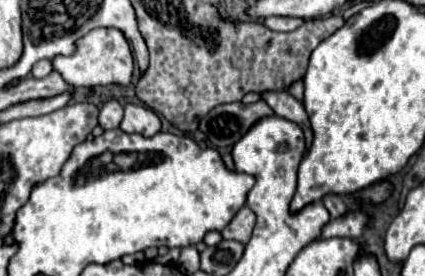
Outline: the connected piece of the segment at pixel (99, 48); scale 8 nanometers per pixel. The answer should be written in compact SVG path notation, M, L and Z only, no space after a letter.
M93 29L81 41L77 41L77 53L71 57L55 57L53 67L55 71L69 81L75 89L81 87L97 87L97 85L121 85L127 87L133 77L133 53L131 45L123 37L119 29Z

